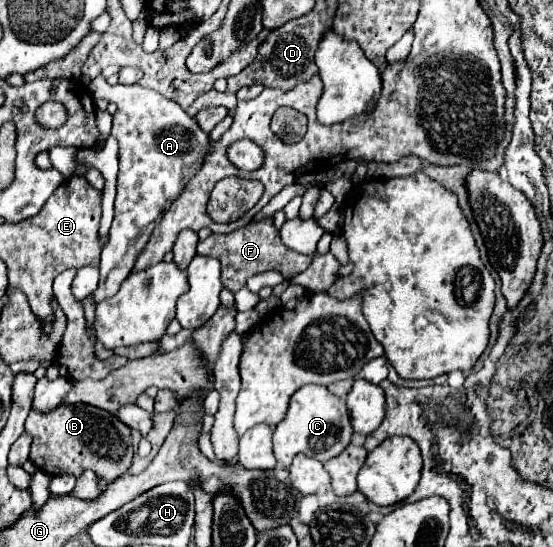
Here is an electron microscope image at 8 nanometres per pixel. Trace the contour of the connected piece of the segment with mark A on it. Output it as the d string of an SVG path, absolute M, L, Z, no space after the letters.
M97 76L89 84L89 92L94 100L103 98L117 104L111 134L119 140L115 218L109 230L109 244L101 252L101 280L93 292L93 300L99 304L117 294L121 282L129 276L139 250L143 250L149 234L161 220L161 214L169 210L173 198L185 188L191 172L197 172L211 144L195 118L191 118L177 102L151 88L139 84L109 86L103 76Z

